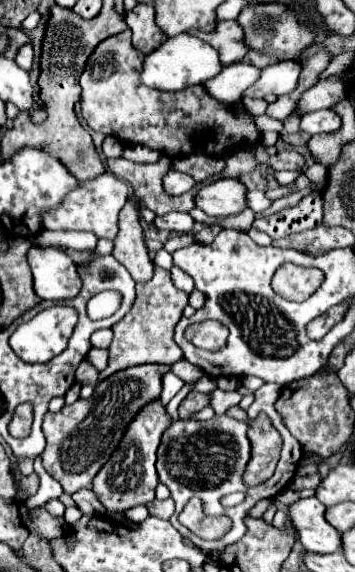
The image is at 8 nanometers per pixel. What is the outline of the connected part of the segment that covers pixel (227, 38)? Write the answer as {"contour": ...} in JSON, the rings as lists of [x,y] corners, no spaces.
{"contour":[[[219,21],[215,33],[193,31],[193,35],[197,35],[199,39],[203,39],[211,47],[215,47],[221,55],[223,65],[237,63],[251,51],[245,43],[245,31],[237,21]]]}

